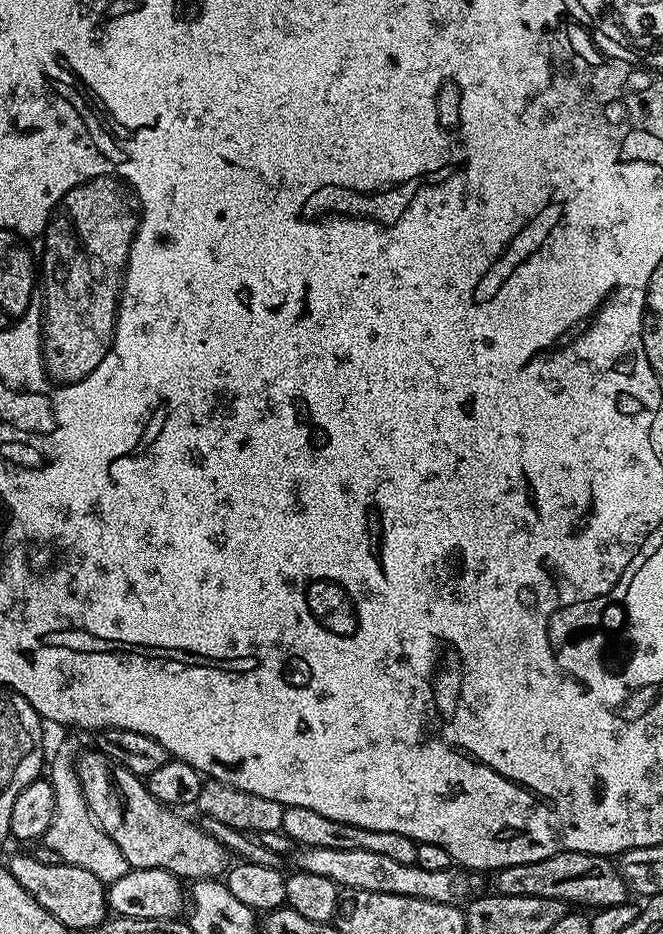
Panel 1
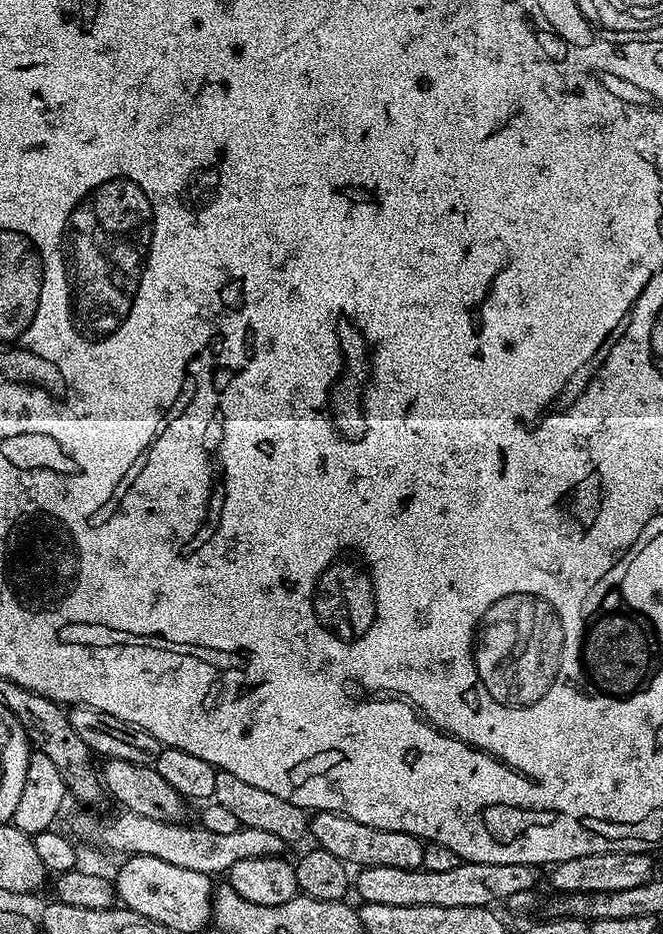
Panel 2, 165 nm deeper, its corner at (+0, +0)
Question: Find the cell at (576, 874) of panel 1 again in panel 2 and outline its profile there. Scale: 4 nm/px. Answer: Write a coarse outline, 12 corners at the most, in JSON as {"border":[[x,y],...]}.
{"border":[[530,864],[360,868],[354,892],[382,906],[503,905],[537,886]]}

